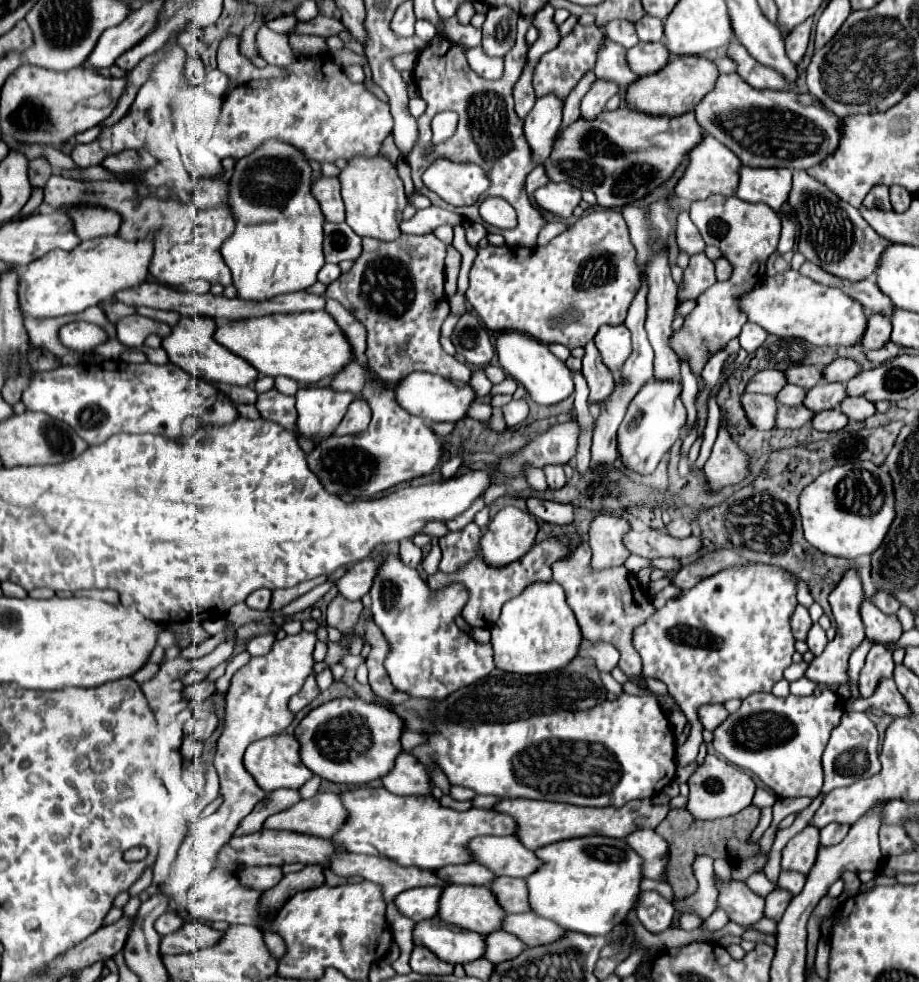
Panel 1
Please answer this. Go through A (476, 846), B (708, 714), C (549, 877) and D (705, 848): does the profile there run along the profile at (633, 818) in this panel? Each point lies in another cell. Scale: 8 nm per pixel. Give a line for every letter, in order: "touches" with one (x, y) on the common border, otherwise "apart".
A: touches (523, 843)
B: apart
C: touches (579, 837)
D: touches (663, 819)

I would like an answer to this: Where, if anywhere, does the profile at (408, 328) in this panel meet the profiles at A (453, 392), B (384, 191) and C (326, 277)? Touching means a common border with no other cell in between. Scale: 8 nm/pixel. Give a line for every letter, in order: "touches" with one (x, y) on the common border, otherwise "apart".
A: touches (435, 374)
B: touches (382, 239)
C: touches (335, 279)

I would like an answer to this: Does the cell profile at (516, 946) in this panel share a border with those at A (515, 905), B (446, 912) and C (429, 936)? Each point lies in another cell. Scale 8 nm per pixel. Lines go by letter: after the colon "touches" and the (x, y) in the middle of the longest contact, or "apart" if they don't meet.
A: apart
B: touches (492, 932)
C: touches (486, 946)

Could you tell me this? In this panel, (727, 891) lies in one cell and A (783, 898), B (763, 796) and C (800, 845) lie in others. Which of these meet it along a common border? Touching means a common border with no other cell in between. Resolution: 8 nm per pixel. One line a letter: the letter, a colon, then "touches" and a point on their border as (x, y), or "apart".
A: touches (765, 907)
B: apart
C: apart

